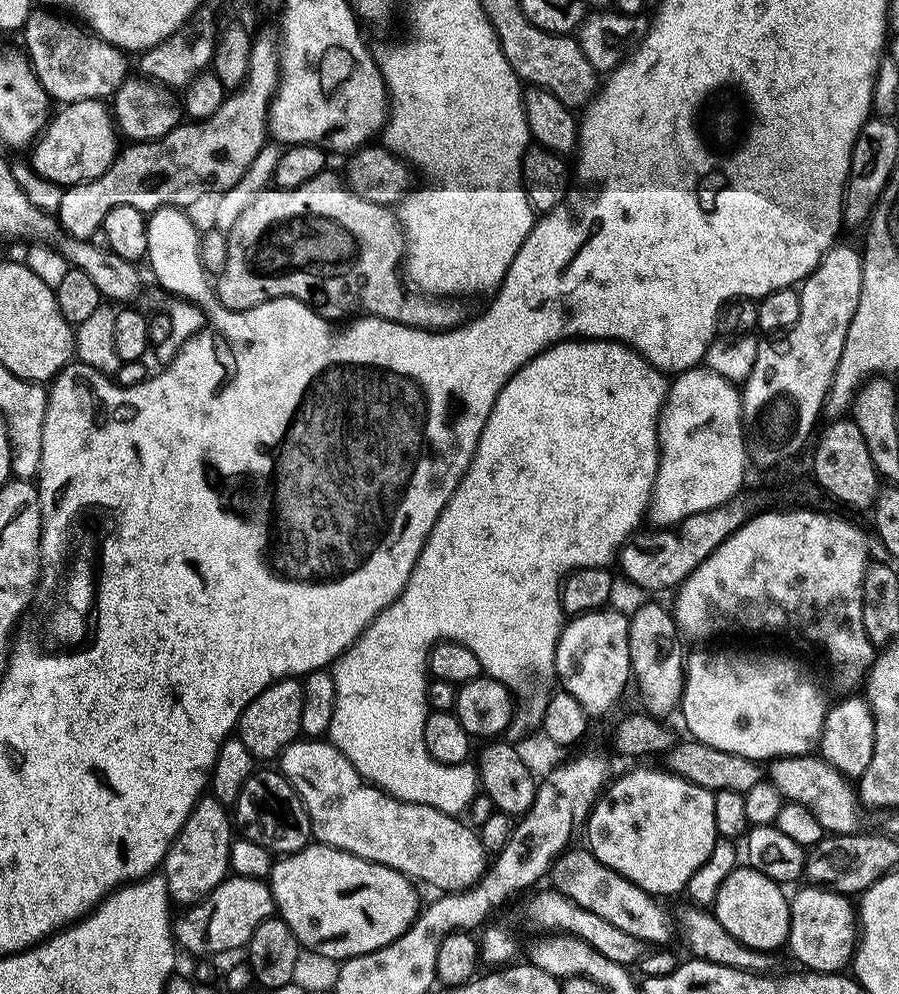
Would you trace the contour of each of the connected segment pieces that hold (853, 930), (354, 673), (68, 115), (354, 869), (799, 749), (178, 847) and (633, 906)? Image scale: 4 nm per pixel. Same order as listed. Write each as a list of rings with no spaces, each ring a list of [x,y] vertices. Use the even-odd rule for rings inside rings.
[[[816,885],[803,887],[789,901],[791,925],[786,946],[807,971],[843,971],[851,961],[858,938],[858,918],[853,905],[850,906],[851,899]]]
[[[583,338],[577,340],[565,340],[559,344],[552,345],[551,348],[546,349],[545,352],[540,352],[533,360],[529,360],[523,368],[517,368],[516,373],[508,379],[504,389],[496,395],[496,401],[492,407],[492,412],[488,415],[488,421],[484,424],[484,429],[480,435],[480,441],[476,443],[476,453],[472,456],[470,466],[464,472],[464,479],[460,481],[460,485],[456,488],[456,492],[446,502],[446,506],[440,512],[440,517],[434,522],[432,532],[426,538],[426,542],[422,546],[422,550],[418,554],[418,558],[414,562],[414,570],[410,574],[410,578],[406,582],[406,586],[400,592],[400,596],[392,604],[385,606],[379,614],[373,618],[371,624],[365,628],[364,633],[357,638],[350,648],[347,648],[340,657],[331,665],[330,671],[334,678],[334,690],[336,691],[336,697],[334,698],[334,718],[330,722],[328,731],[326,733],[327,739],[331,743],[336,745],[337,750],[347,758],[351,764],[359,770],[360,775],[370,784],[375,784],[376,787],[384,789],[390,796],[396,796],[399,800],[408,800],[412,804],[429,804],[434,806],[438,810],[447,812],[449,814],[460,814],[460,811],[467,809],[471,805],[473,793],[460,792],[460,771],[462,771],[459,764],[440,764],[433,758],[426,750],[426,742],[424,741],[424,727],[426,726],[426,718],[428,717],[430,707],[427,698],[427,688],[430,681],[430,653],[433,648],[442,640],[457,640],[458,643],[464,644],[467,648],[472,648],[474,654],[478,654],[478,662],[480,663],[483,675],[492,676],[496,680],[501,680],[504,684],[507,684],[509,689],[516,690],[520,682],[524,682],[528,678],[528,674],[534,676],[549,676],[551,677],[554,672],[554,653],[558,642],[560,641],[560,629],[562,627],[562,609],[560,606],[560,590],[562,587],[562,581],[567,577],[568,573],[577,568],[603,568],[613,563],[614,557],[619,553],[620,547],[624,544],[625,540],[629,536],[633,535],[634,529],[637,529],[640,525],[639,522],[643,518],[645,519],[646,513],[649,511],[652,502],[652,487],[656,481],[657,466],[659,464],[659,419],[660,411],[664,406],[664,398],[668,395],[669,385],[664,384],[666,380],[665,373],[653,368],[643,356],[639,356],[636,352],[633,352],[631,348],[619,343],[609,342],[607,340],[586,340]],[[552,360],[592,360],[592,369],[589,370],[588,376],[581,378],[577,384],[560,384],[558,377],[552,373]],[[604,392],[617,392],[620,395],[620,400],[600,400],[604,396]],[[564,396],[593,396],[596,400],[580,400],[575,404],[572,400],[567,400]]]
[[[83,100],[63,105],[59,111],[31,145],[33,170],[42,179],[59,186],[85,184],[102,178],[118,155],[118,129],[109,105],[103,100]]]
[[[310,842],[294,855],[279,857],[272,865],[268,885],[281,919],[294,930],[301,947],[337,962],[370,953],[397,940],[407,932],[422,906],[413,881],[401,872],[319,842]]]
[[[691,652],[687,653],[684,661],[684,692],[681,695],[679,715],[684,715],[684,724],[688,727],[687,735],[691,739],[700,741],[706,746],[716,747],[718,750],[733,752],[747,759],[757,762],[771,762],[781,756],[803,756],[813,751],[814,745],[820,739],[820,732],[824,728],[824,692],[816,681],[816,676],[800,660],[792,656],[775,656],[772,652]]]
[[[211,794],[201,796],[199,802],[194,806],[194,810],[186,818],[182,830],[173,838],[168,853],[164,855],[162,875],[165,882],[168,883],[169,897],[175,903],[177,900],[182,904],[180,906],[195,905],[200,900],[206,899],[220,883],[230,876],[230,850],[233,839],[234,824],[230,819],[229,809]]]
[[[567,849],[559,859],[553,861],[550,880],[554,882],[555,891],[570,897],[576,905],[605,918],[612,926],[617,926],[646,944],[652,942],[654,946],[667,945],[664,943],[672,936],[672,926],[665,910],[659,905],[661,903],[616,871],[603,866],[588,849],[574,849]]]

